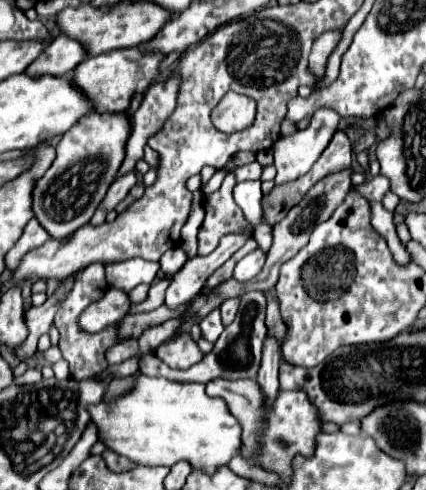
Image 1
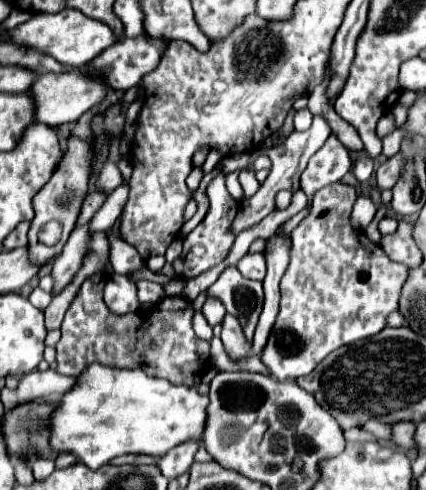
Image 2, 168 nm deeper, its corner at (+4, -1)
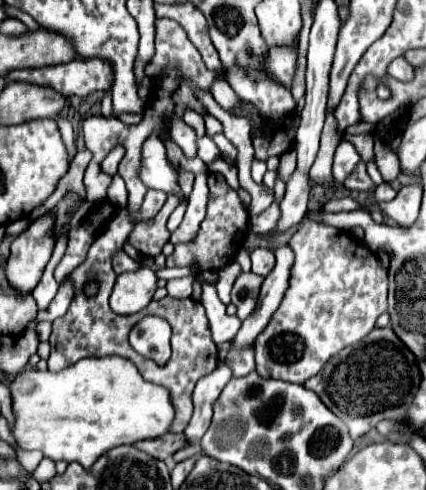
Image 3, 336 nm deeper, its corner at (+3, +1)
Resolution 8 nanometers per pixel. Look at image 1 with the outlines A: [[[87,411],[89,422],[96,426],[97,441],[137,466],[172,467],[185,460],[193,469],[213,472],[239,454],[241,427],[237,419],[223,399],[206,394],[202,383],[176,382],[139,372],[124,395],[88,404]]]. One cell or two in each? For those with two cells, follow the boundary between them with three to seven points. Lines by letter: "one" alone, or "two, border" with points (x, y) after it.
A: one

